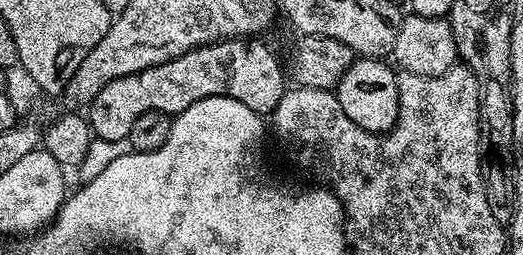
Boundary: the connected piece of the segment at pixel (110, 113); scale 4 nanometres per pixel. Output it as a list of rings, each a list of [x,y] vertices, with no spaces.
[[[257,36],[226,38],[210,46],[188,50],[175,60],[167,60],[143,72],[111,80],[111,84],[104,86],[87,107],[90,131],[103,140],[123,140],[129,137],[135,120],[147,112],[158,110],[176,116],[191,108],[191,104],[215,96],[234,98],[247,104],[247,108],[256,114],[272,115],[286,92],[287,74],[281,71],[281,62],[273,55],[272,48],[261,40]]]

